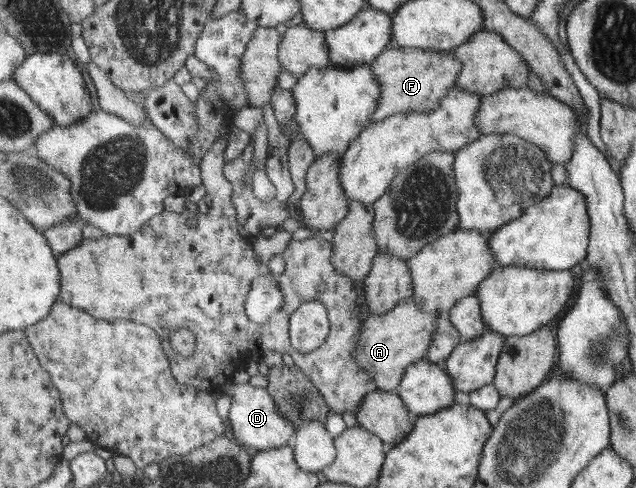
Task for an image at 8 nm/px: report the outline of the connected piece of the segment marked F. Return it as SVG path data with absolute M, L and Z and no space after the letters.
M392 45L375 61L371 69L376 71L383 90L383 97L375 113L371 113L371 122L385 120L397 113L429 112L441 102L441 98L449 89L456 86L456 82L463 72L463 62L455 56L453 51L447 53L423 50L423 48L407 48L407 46Z

